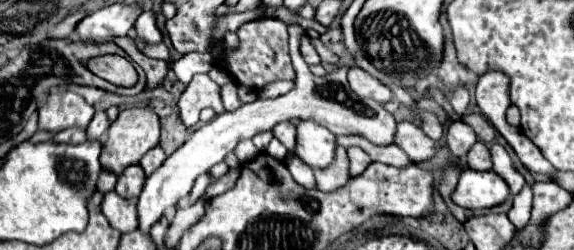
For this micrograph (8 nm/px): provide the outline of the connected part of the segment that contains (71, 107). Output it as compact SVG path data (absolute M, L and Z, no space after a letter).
M67 90L67 92L55 92L49 94L45 104L37 110L39 112L39 130L59 132L71 126L87 128L91 122L95 110L89 106L79 94Z

